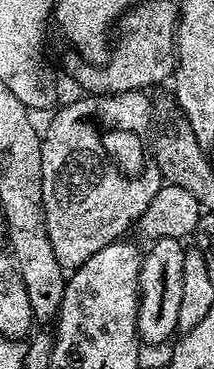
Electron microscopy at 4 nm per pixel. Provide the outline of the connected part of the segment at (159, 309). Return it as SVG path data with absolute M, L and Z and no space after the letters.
M172 237L155 239L145 248L138 274L138 338L143 344L169 344L175 338L180 317L180 285L184 281L185 256L183 240Z

